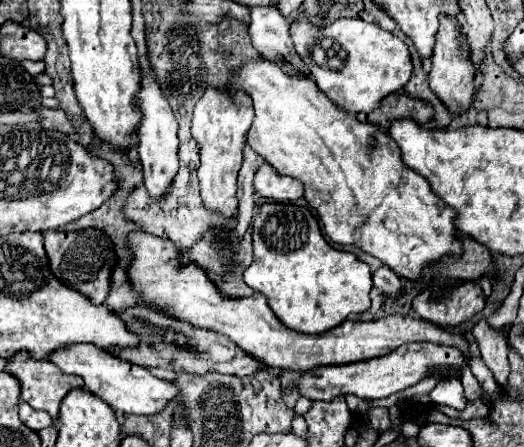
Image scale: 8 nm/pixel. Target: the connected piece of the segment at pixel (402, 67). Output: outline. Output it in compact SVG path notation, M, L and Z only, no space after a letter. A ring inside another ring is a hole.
M302 16L300 20L296 20L290 26L290 36L296 46L296 52L300 54L302 62L308 66L318 88L338 108L344 108L346 112L372 112L380 106L380 100L384 96L402 90L402 86L410 80L412 60L410 60L408 46L392 32L382 30L378 24L364 22L362 18L338 18L330 26L314 28L314 24ZM322 36L336 40L346 50L344 66L340 70L320 68L310 60L308 48L310 48L310 44L318 42Z

